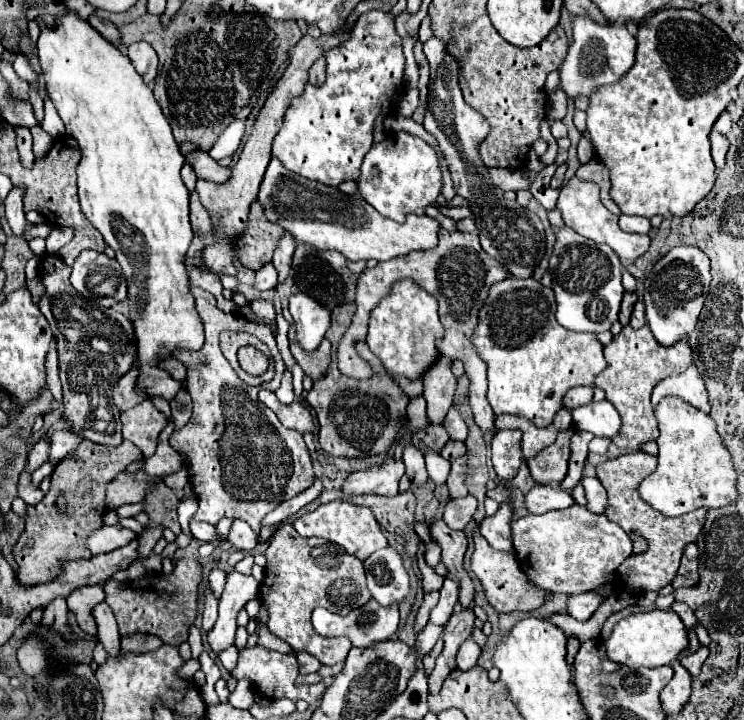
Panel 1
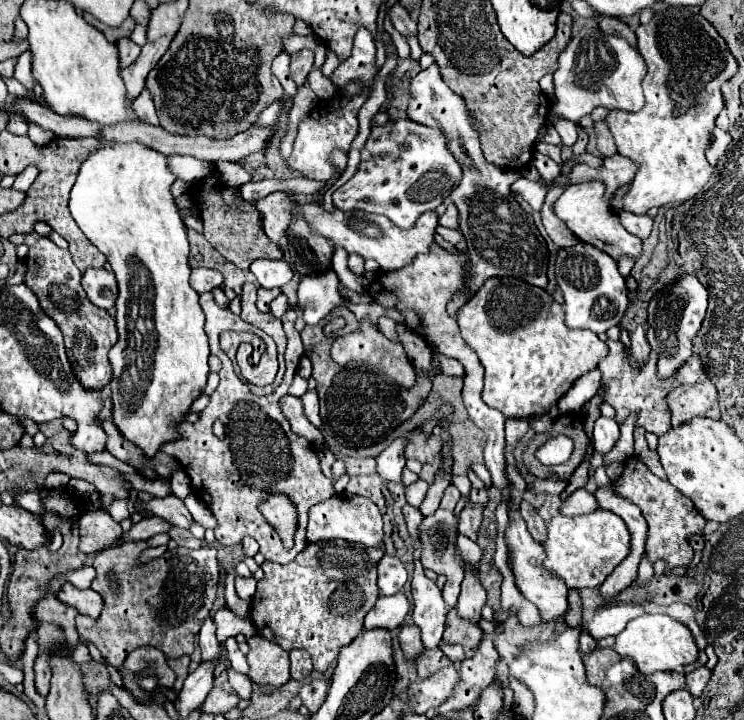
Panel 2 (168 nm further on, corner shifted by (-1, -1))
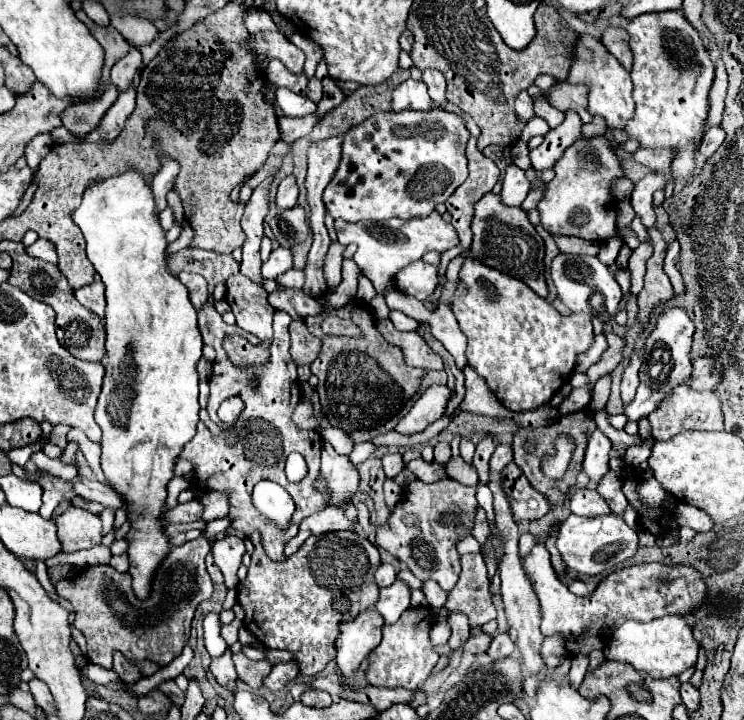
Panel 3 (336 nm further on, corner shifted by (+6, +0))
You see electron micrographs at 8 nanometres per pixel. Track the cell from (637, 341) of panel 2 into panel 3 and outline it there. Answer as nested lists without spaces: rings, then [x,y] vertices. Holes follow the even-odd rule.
[[[634,351],[632,357],[630,357],[630,363],[626,365],[624,375],[622,375],[622,401],[624,401],[624,403],[630,403],[630,401],[634,399],[634,393],[636,393],[638,383],[640,383],[640,381],[638,381],[640,365],[642,365],[642,361],[640,361],[640,357],[638,357],[638,351]]]

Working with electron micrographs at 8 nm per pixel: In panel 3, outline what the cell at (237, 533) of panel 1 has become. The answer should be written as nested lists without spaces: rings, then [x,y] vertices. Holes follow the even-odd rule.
[[[226,535],[224,539],[220,539],[212,545],[214,563],[222,571],[224,579],[226,579],[226,587],[236,587],[236,583],[238,583],[236,571],[242,565],[242,555],[244,553],[246,553],[244,539],[236,537],[236,535]]]

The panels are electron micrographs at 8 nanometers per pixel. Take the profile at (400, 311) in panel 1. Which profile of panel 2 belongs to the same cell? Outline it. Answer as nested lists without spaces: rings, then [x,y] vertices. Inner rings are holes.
[[[381,316],[381,318],[379,318],[379,332],[381,332],[383,336],[387,336],[389,340],[399,342],[399,340],[397,340],[397,332],[395,332],[395,328],[397,328],[397,322],[391,320],[389,316]]]

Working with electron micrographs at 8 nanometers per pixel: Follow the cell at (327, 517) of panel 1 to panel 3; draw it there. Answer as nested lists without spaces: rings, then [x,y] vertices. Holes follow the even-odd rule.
[[[332,505],[326,507],[324,511],[318,511],[316,515],[310,515],[308,519],[302,519],[300,523],[300,531],[298,535],[288,543],[286,551],[288,555],[292,555],[294,551],[300,549],[300,545],[310,537],[310,535],[320,535],[320,533],[328,533],[328,531],[340,531],[340,529],[348,529],[348,531],[356,531],[358,521],[350,521],[344,513],[344,507]]]

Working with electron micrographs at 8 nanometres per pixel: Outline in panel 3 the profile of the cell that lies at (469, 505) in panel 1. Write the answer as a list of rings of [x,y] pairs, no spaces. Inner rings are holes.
[[[482,553],[460,555],[460,563],[462,563],[462,573],[456,587],[448,593],[446,609],[466,613],[470,625],[480,627],[496,617],[492,595],[488,591],[490,579],[486,563]]]

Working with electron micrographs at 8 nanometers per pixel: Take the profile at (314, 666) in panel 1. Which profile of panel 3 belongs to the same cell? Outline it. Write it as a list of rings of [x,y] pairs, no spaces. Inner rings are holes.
[[[296,659],[286,663],[276,663],[272,673],[264,679],[264,685],[272,691],[278,691],[278,689],[284,689],[288,683],[292,683],[298,675],[300,675],[300,667]]]

